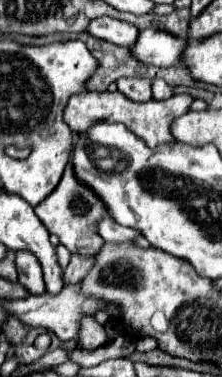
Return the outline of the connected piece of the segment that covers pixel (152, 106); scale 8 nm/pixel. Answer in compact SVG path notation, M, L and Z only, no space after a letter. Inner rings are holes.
M85 91L85 93L79 93L79 95L73 95L69 99L69 105L65 107L65 121L69 123L69 127L79 133L83 129L89 129L91 123L99 123L99 121L107 121L107 123L123 123L127 125L127 129L131 129L135 135L143 137L147 141L147 145L151 149L159 147L159 145L171 145L171 143L177 143L173 133L171 133L171 125L177 117L185 115L189 111L193 103L193 97L187 95L187 93L181 93L181 95L173 95L165 101L157 101L157 99L149 99L147 103L137 103L137 101L129 101L125 95L121 95L119 91L117 93L91 93L91 91Z

